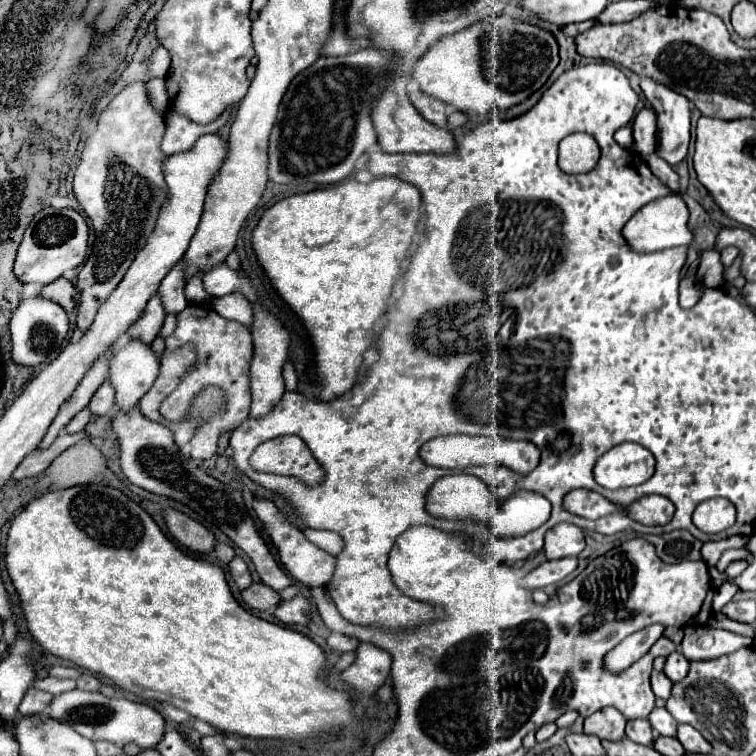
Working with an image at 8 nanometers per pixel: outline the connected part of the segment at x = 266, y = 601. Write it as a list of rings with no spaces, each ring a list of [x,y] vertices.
[[[252,582],[240,596],[254,610],[274,610],[280,602],[280,594],[262,582]]]

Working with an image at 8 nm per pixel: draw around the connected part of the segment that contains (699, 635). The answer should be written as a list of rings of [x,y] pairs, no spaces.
[[[686,626],[682,640],[682,654],[688,660],[710,660],[722,654],[736,652],[752,646],[754,640],[726,630],[714,630],[706,626]]]

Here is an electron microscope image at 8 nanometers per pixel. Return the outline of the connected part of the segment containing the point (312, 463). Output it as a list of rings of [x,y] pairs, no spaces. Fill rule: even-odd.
[[[282,436],[260,444],[252,453],[250,464],[258,472],[294,476],[308,486],[322,484],[324,480],[322,466],[298,436]]]

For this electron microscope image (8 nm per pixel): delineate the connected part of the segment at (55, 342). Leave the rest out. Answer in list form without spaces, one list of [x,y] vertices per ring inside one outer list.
[[[42,296],[26,298],[18,304],[18,308],[12,314],[10,320],[10,332],[12,332],[12,358],[22,366],[38,366],[50,358],[50,354],[58,352],[62,348],[62,342],[68,334],[68,314],[60,304],[46,300]]]

